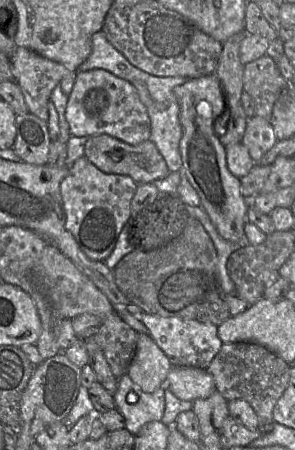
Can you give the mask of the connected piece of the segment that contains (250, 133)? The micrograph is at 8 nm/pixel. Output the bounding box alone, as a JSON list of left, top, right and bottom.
[242,115,278,164]

